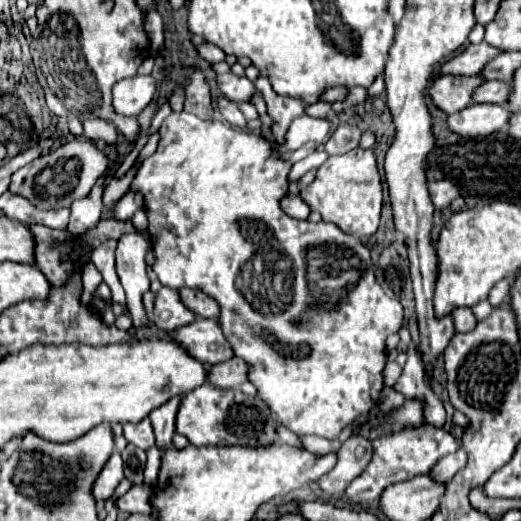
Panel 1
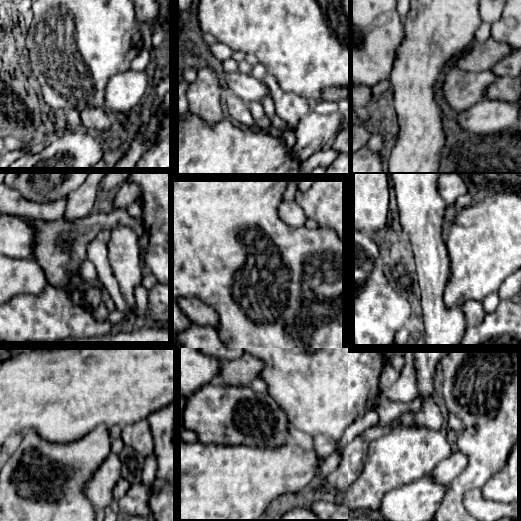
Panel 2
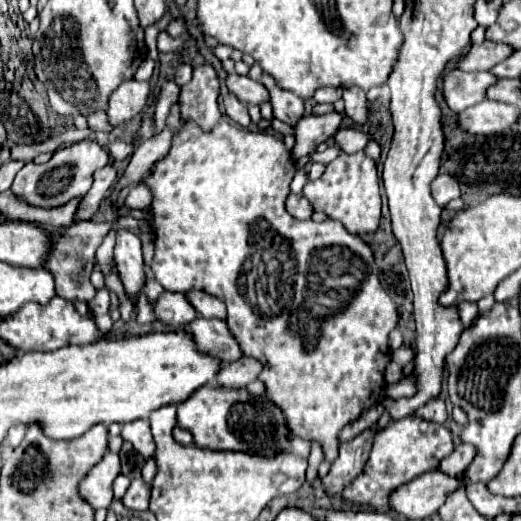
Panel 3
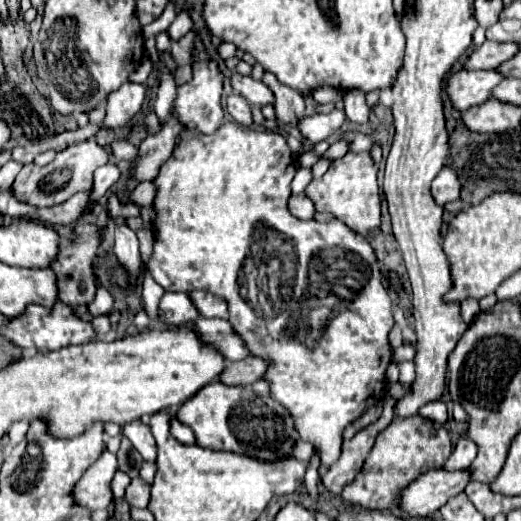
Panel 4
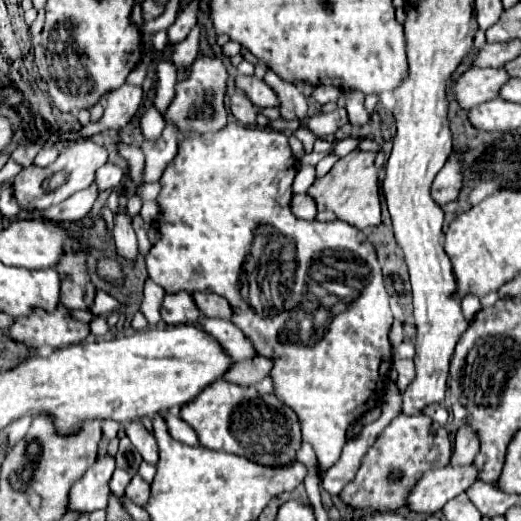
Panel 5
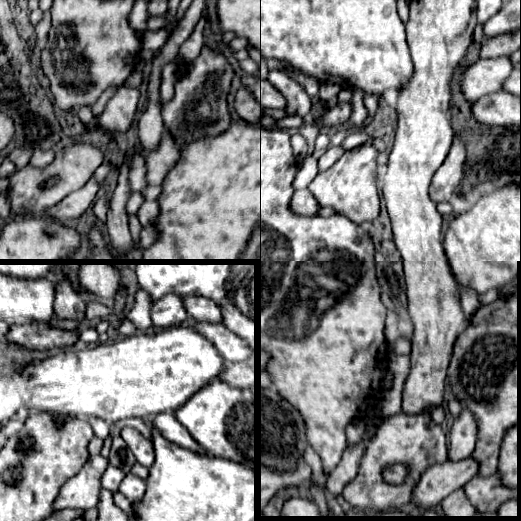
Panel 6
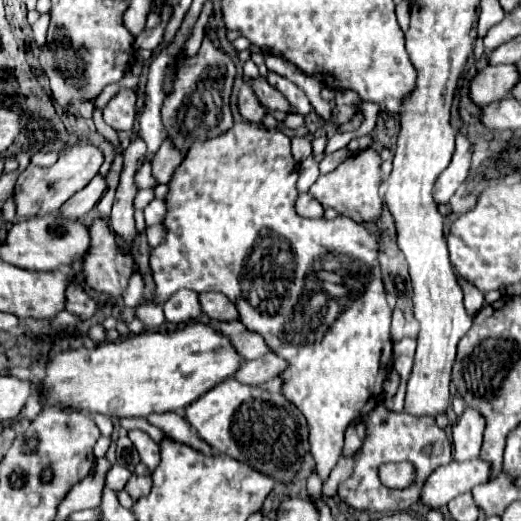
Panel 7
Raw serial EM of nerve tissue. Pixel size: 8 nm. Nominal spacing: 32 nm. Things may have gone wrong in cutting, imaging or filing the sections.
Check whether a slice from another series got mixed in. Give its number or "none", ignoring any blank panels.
none

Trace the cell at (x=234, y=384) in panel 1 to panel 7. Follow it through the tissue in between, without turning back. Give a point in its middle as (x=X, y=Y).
(x=253, y=373)

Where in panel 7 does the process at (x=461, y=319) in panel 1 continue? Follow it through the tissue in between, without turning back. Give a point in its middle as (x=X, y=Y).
(x=474, y=301)

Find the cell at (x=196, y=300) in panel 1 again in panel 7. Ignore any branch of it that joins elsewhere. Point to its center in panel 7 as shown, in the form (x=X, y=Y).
(x=220, y=308)

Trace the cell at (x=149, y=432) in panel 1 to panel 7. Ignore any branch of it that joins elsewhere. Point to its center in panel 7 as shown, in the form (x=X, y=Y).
(x=149, y=450)

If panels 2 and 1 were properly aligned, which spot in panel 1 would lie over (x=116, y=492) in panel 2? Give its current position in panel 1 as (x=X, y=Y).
(x=117, y=490)

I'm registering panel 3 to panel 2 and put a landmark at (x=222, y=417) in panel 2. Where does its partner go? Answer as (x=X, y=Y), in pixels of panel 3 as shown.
(x=216, y=420)

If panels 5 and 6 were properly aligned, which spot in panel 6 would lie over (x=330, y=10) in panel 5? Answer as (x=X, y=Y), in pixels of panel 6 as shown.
(x=333, y=7)

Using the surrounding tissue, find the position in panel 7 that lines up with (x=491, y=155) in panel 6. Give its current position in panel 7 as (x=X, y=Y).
(x=494, y=158)

